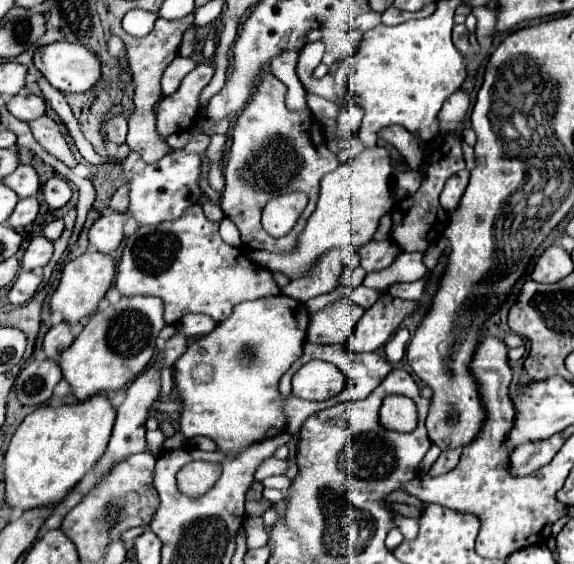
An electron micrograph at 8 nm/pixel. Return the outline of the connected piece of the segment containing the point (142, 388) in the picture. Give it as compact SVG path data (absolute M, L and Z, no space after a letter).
M148 367L142 375L138 375L130 385L128 385L128 391L126 391L126 399L124 403L120 405L118 409L118 417L116 417L116 423L114 423L114 431L112 431L112 437L110 437L110 443L104 451L104 455L100 457L98 465L98 479L102 479L110 467L114 463L118 463L120 459L128 457L128 455L134 455L134 453L140 453L148 451L148 441L146 441L146 419L148 419L148 411L150 407L158 401L160 397L160 371L156 367Z

